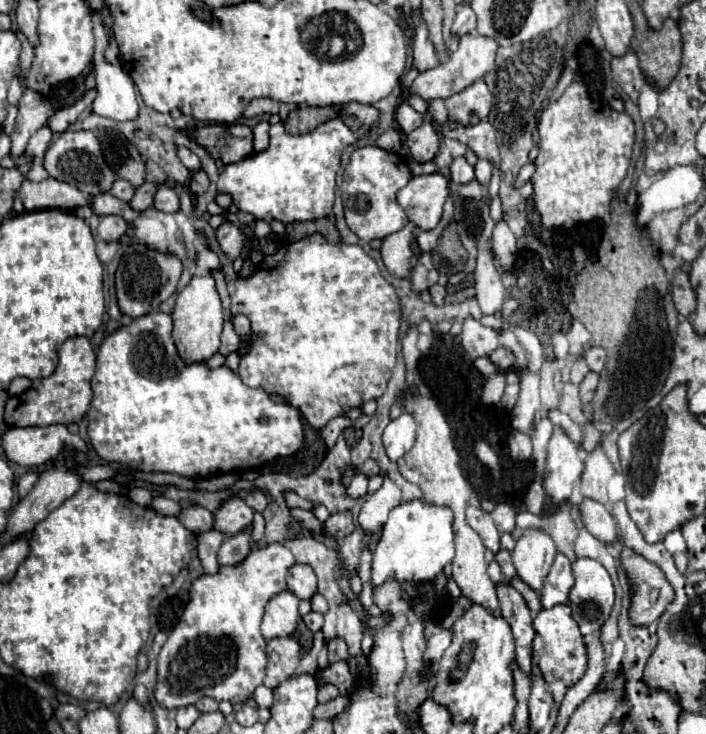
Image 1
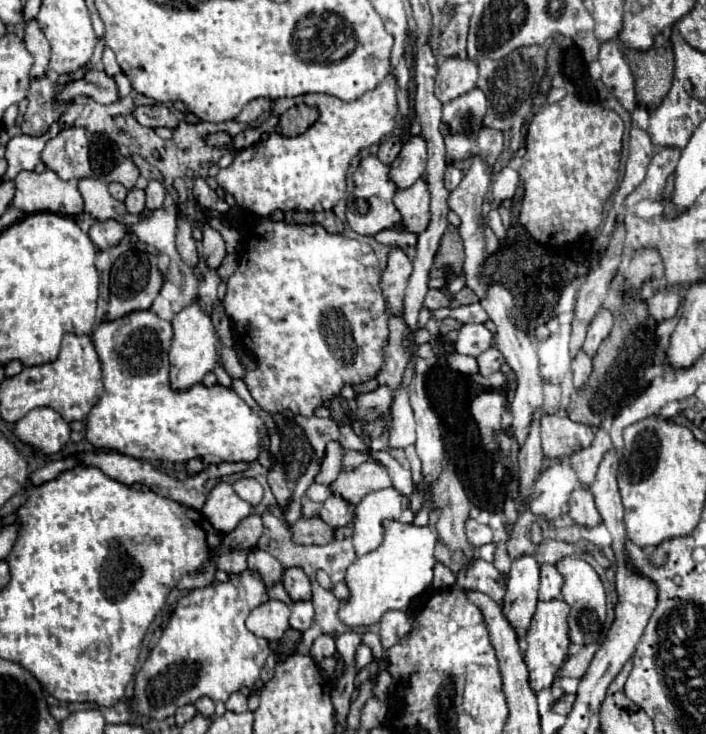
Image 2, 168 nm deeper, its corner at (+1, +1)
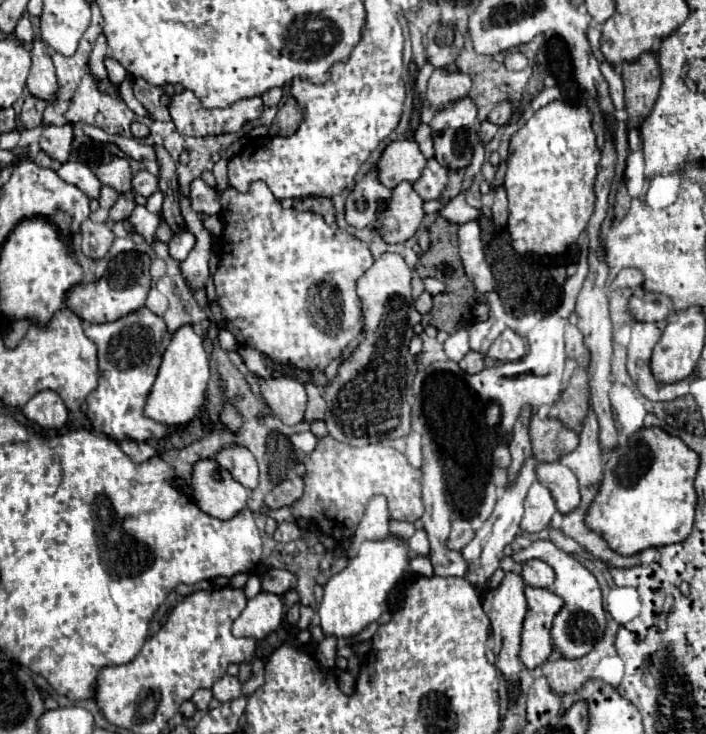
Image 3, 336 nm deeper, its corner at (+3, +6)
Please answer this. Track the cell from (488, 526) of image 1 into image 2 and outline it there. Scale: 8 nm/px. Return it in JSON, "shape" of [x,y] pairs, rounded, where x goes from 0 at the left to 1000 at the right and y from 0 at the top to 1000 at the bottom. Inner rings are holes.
{"shape":[[[661,708],[661,711],[659,711],[659,730],[661,730],[661,738],[664,738],[670,747],[698,738],[695,719],[693,719],[693,717],[684,717],[684,714],[676,714],[673,708]]]}

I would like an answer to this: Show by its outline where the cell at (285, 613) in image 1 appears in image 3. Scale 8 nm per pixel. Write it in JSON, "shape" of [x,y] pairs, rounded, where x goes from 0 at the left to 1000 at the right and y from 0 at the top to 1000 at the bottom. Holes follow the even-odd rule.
{"shape":[[[370,805],[364,813],[350,819],[350,827],[330,849],[333,868],[373,871],[398,851],[401,822],[392,811]]]}

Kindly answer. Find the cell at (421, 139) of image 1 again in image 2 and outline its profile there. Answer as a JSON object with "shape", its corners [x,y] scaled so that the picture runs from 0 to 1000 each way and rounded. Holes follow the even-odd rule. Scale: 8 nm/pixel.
{"shape":[[[596,185],[579,188],[571,196],[571,202],[568,202],[565,213],[559,215],[559,221],[551,226],[554,248],[559,248],[559,253],[565,259],[574,259],[574,256],[585,253],[593,243],[599,243],[602,223],[605,223],[602,191]]]}

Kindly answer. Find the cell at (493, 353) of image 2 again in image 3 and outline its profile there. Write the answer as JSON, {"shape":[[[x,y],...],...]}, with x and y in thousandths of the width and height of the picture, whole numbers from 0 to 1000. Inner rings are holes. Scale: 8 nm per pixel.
{"shape":[[[664,478],[653,492],[650,492],[653,503],[659,508],[678,508],[687,503],[687,484],[684,481],[676,481],[676,478]]]}

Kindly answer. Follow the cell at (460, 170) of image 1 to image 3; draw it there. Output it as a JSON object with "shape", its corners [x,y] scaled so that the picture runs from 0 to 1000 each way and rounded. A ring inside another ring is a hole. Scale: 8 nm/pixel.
{"shape":[[[616,217],[605,219],[605,228],[599,233],[599,238],[593,241],[591,249],[585,249],[588,260],[602,271],[616,271],[619,266],[625,266],[625,260],[633,252],[633,230],[627,225],[622,225]]]}

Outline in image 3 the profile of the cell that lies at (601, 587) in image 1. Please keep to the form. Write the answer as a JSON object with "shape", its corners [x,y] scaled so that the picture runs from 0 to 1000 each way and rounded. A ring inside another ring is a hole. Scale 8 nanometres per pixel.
{"shape":[[[755,737],[752,745],[727,753],[727,762],[738,764],[738,767],[744,762],[766,762],[783,772],[783,778],[786,778],[783,805],[792,813],[797,813],[797,819],[800,819],[800,827],[786,841],[783,854],[780,854],[783,879],[803,898],[817,898],[817,895],[826,895],[829,890],[834,890],[840,884],[840,879],[851,871],[851,865],[857,860],[857,849],[860,849],[857,832],[851,827],[851,802],[848,802],[843,783],[834,775],[829,775],[814,759],[809,759],[806,753],[786,745],[780,737]]]}

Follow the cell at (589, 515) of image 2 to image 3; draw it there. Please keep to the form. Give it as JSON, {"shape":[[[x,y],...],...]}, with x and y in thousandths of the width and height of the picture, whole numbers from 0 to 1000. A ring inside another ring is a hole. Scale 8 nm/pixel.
{"shape":[[[786,628],[786,631],[766,631],[766,642],[761,642],[761,653],[769,655],[780,666],[780,674],[786,677],[789,693],[795,699],[809,699],[809,696],[814,696],[820,691],[820,685],[823,685],[820,658],[817,658],[817,650],[812,647],[812,642],[806,642],[800,634],[795,634],[792,628]]]}

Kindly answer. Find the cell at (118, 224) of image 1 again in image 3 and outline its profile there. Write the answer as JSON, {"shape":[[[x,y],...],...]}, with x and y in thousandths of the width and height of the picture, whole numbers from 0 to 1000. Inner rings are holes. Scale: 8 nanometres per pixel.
{"shape":[[[129,298],[115,304],[115,323],[118,323],[115,339],[129,353],[143,353],[154,342],[157,331],[163,326],[154,304],[135,304]]]}

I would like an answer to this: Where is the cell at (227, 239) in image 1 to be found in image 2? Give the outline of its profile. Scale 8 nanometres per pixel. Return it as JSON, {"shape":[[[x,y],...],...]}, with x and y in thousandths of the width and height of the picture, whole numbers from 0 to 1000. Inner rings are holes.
{"shape":[[[276,302],[279,311],[288,313],[288,351],[296,365],[310,365],[310,360],[319,351],[319,330],[307,313],[302,313],[290,302]]]}

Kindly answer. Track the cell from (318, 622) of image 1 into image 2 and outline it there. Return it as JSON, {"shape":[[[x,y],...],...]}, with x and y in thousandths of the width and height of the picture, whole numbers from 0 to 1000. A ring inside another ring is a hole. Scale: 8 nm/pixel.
{"shape":[[[418,820],[415,831],[412,831],[409,850],[412,850],[412,856],[432,861],[443,850],[443,839],[446,839],[446,834],[443,834],[441,820]]]}

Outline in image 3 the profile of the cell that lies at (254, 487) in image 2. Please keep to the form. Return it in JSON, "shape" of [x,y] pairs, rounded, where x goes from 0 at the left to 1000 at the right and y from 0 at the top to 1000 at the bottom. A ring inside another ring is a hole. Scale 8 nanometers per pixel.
{"shape":[[[324,609],[316,612],[313,617],[305,620],[305,628],[322,639],[330,653],[336,653],[344,663],[350,666],[361,666],[367,658],[367,639],[364,639],[364,628],[356,620],[353,612],[347,609]]]}

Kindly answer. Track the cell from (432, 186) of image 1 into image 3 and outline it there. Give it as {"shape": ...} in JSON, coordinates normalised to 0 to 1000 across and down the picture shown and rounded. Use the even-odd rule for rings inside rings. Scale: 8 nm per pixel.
{"shape":[[[579,247],[557,257],[548,285],[537,290],[531,312],[548,331],[568,331],[588,320],[602,296],[599,271],[591,266]]]}

